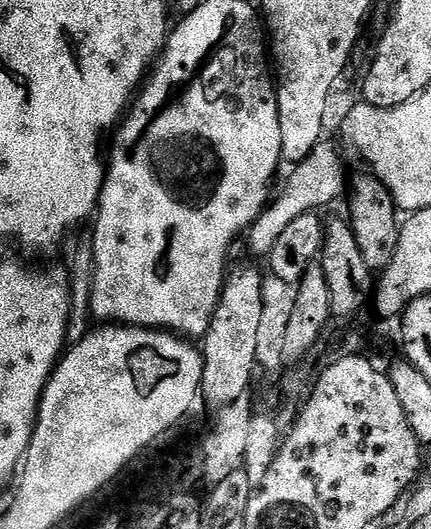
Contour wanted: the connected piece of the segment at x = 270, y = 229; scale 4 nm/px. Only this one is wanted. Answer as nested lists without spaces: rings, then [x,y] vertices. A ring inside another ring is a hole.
[[[321,141],[302,162],[295,164],[288,175],[288,184],[264,208],[264,212],[252,222],[252,226],[246,232],[248,247],[254,254],[267,257],[271,249],[277,244],[281,234],[285,232],[293,220],[302,216],[319,212],[320,207],[332,203],[340,194],[345,194],[346,179],[344,183],[344,159],[336,152],[336,147],[327,141]]]

